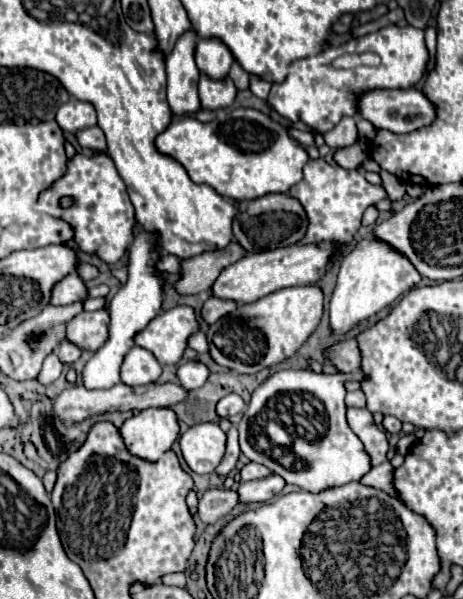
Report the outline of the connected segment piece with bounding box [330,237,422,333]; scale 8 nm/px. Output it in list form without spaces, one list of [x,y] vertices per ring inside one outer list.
[[[360,239],[352,251],[340,259],[338,285],[330,301],[330,327],[336,333],[346,333],[360,323],[360,319],[368,319],[404,291],[412,289],[420,279],[422,275],[416,271],[416,267],[412,267],[406,255],[400,255],[400,251],[388,247],[388,243],[380,243],[380,239]]]

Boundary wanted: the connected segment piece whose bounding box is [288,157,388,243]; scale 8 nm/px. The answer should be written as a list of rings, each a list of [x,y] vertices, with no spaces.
[[[322,157],[306,163],[304,179],[296,183],[288,195],[298,199],[308,215],[308,231],[300,243],[320,243],[324,239],[332,239],[332,243],[352,243],[366,207],[388,197],[384,187],[368,183],[360,171],[346,171],[340,165],[326,163]]]

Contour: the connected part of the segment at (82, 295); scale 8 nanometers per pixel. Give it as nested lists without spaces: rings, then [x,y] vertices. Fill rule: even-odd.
[[[78,273],[66,275],[52,289],[52,305],[72,305],[76,301],[84,301],[88,297],[88,287]]]

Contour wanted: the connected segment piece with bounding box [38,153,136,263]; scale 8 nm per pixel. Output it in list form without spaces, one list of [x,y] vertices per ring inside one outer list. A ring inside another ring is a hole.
[[[76,153],[76,157],[68,161],[68,173],[60,181],[56,181],[48,191],[44,191],[38,201],[50,215],[62,217],[76,227],[74,241],[82,251],[96,253],[106,263],[116,263],[134,239],[132,237],[132,227],[136,225],[134,207],[126,193],[126,185],[120,179],[108,155],[84,157]],[[60,195],[70,195],[76,201],[74,207],[60,209],[58,207]]]

